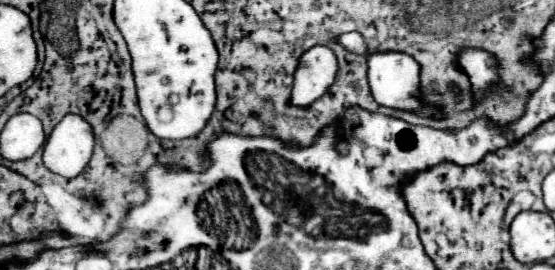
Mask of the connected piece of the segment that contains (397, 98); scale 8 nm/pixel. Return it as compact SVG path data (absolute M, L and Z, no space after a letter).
M382 52L382 54L368 56L368 80L370 80L372 96L378 104L410 110L420 116L440 116L438 108L422 106L420 92L418 92L418 72L420 72L420 66L414 62L414 58L402 52Z

